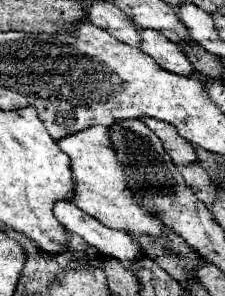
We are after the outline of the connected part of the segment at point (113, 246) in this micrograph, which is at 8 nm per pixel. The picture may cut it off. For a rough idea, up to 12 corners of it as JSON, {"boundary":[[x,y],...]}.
{"boundary":[[72,201],[54,217],[102,255],[130,263],[144,255],[124,231],[108,229]]}

